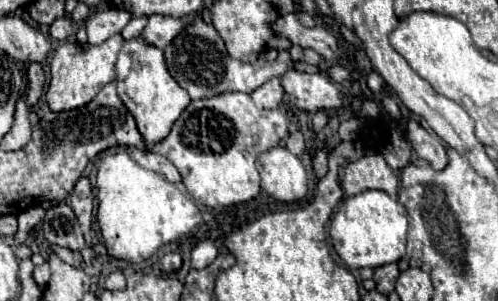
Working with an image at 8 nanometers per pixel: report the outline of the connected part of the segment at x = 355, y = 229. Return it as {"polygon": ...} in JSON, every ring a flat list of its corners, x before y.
{"polygon":[[373,189,353,197,343,197,331,217,329,235,337,255,349,269,375,269,387,263,395,263,405,255,407,209,399,201,391,199,387,193]]}

